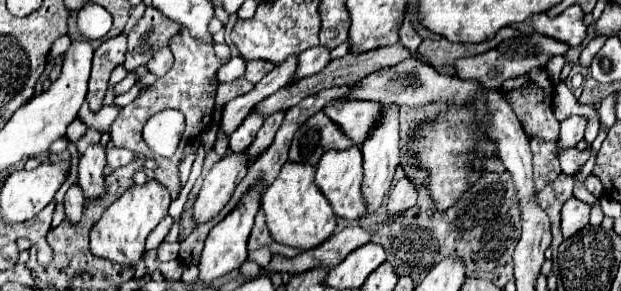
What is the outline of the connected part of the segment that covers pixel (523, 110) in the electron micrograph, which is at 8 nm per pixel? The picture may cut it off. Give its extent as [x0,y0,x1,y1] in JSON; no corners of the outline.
[498,66,558,142]

